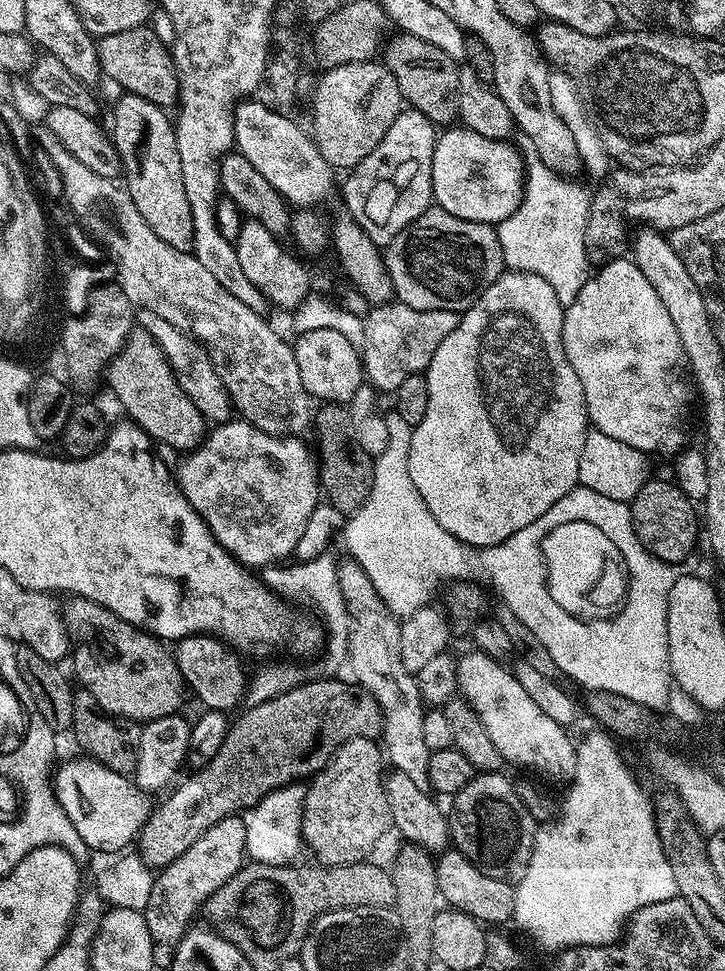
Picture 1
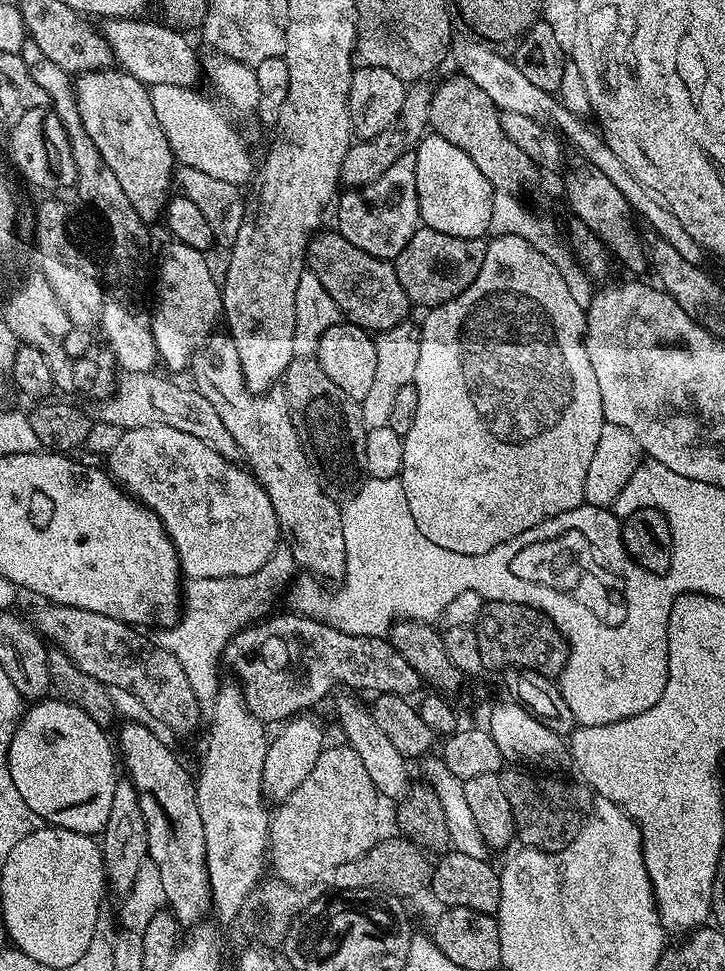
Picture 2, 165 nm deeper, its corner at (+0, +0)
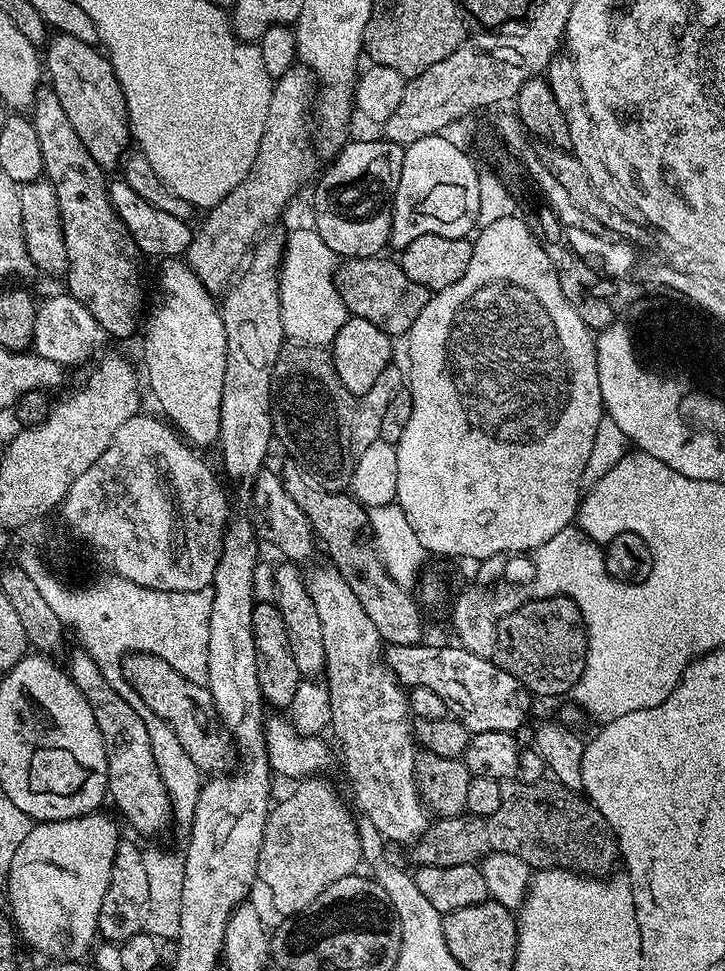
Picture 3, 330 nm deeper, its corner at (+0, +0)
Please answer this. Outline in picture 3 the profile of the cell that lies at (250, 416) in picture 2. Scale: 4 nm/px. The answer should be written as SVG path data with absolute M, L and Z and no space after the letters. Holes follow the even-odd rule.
M335 566L329 568L316 568L312 573L308 572L306 576L308 593L310 598L314 598L314 607L318 609L318 618L322 622L322 642L326 642L326 662L324 669L326 671L326 683L328 693L330 694L330 714L332 722L330 725L331 735L336 735L336 740L340 743L340 752L344 755L344 772L348 775L348 784L352 787L352 796L356 799L355 807L361 808L363 819L368 820L374 825L378 831L384 836L385 841L392 842L394 840L398 844L404 846L411 845L412 841L417 840L430 823L430 813L424 807L418 790L416 789L416 779L414 778L414 758L416 757L418 748L412 738L412 720L408 710L408 698L406 689L403 684L396 680L396 675L388 668L388 663L384 661L382 651L382 641L378 630L374 630L374 622L370 622L370 617L366 614L366 610L362 610L362 602L358 602L358 597L354 595L354 590L350 590L350 582L346 580L343 573Z

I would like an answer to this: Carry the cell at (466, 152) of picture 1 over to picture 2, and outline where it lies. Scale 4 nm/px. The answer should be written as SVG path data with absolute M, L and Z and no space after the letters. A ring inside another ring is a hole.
M435 134L425 135L416 145L414 155L421 225L458 238L479 240L487 237L494 189L486 174L482 174L458 146Z

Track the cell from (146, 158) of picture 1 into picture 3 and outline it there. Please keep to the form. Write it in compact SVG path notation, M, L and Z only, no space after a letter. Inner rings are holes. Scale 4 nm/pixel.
M59 34L47 41L47 48L46 80L54 94L58 94L70 126L74 126L78 138L82 138L82 146L90 150L90 158L96 164L105 170L111 170L115 164L117 167L129 151L130 133L122 86L107 55L99 47Z

